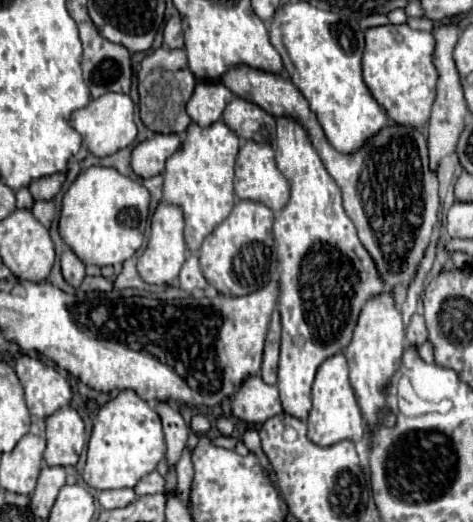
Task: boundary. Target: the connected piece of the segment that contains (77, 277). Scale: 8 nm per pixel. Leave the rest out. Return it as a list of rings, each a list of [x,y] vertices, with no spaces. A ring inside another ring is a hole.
[[[67,247],[61,255],[61,271],[63,271],[63,277],[69,285],[73,287],[79,287],[83,277],[85,277],[85,265],[83,261]]]

